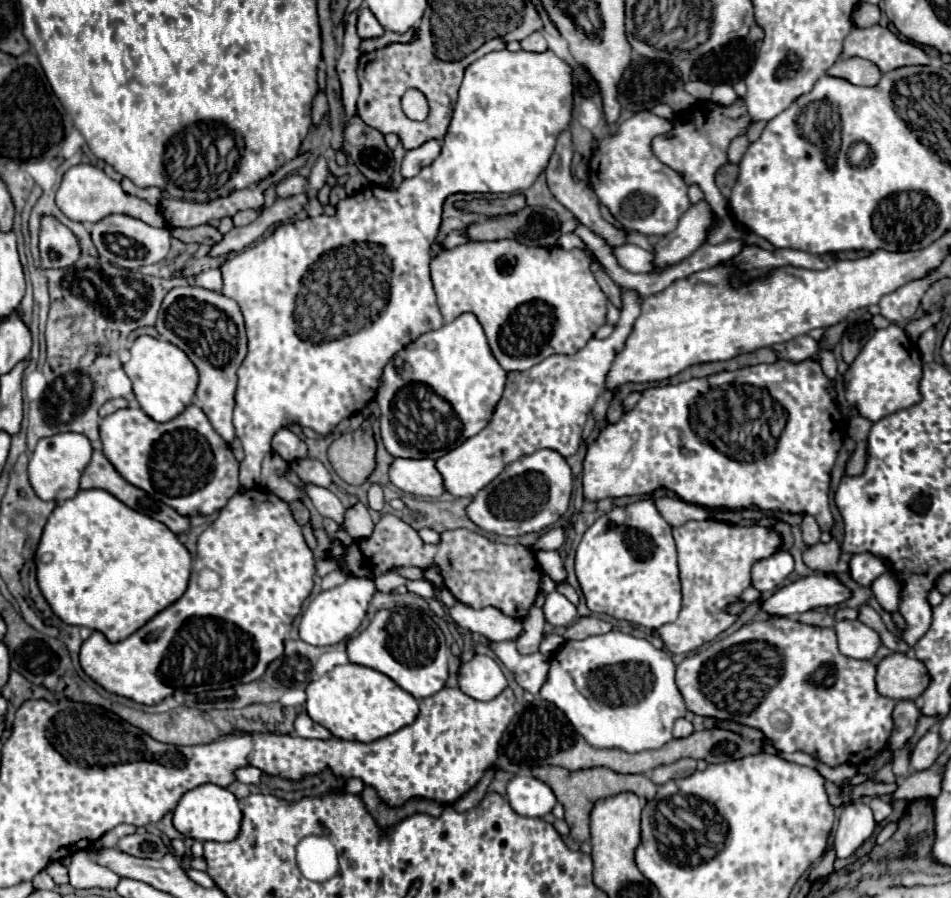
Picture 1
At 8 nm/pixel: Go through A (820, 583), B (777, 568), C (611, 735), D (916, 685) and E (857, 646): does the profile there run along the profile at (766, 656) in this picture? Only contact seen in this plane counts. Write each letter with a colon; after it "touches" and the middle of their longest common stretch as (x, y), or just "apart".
A: touches (784, 616)
B: apart
C: touches (680, 691)
D: touches (876, 687)
E: touches (847, 655)

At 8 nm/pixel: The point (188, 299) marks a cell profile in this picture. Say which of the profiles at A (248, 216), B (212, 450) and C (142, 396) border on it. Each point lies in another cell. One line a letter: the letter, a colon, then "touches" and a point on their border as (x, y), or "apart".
A: apart
B: touches (211, 423)
C: touches (189, 359)

